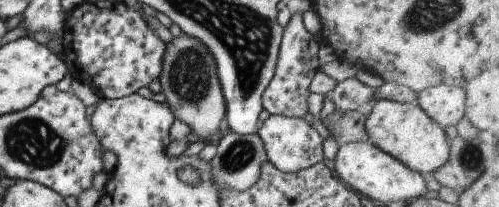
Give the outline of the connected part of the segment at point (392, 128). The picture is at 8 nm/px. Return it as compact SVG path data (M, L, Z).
M379 99L371 110L365 110L365 112L368 141L377 149L391 154L413 171L419 171L430 177L433 171L437 171L449 161L451 147L444 128L431 119L418 103L399 103L391 99Z

